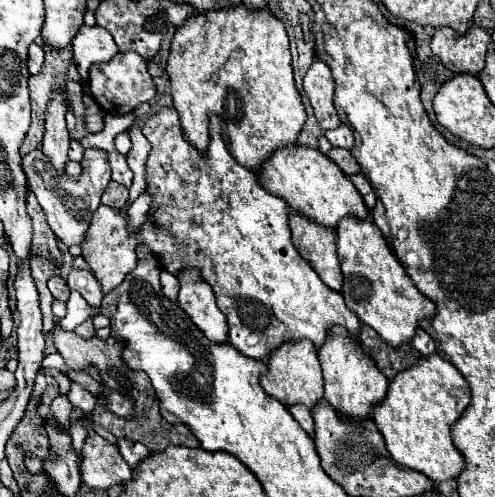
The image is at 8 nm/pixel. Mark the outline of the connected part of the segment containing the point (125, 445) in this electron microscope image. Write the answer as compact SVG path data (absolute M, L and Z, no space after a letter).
M118 439L118 449L130 467L136 467L136 463L142 461L144 457L148 457L148 453L150 453L142 443L134 443L128 439Z

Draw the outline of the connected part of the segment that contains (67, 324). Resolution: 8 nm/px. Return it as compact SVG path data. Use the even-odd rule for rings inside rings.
M70 291L70 299L66 307L68 307L66 317L58 321L64 331L73 331L78 325L90 319L90 313L94 311L94 307L88 307L86 301L82 301L82 297L74 291Z

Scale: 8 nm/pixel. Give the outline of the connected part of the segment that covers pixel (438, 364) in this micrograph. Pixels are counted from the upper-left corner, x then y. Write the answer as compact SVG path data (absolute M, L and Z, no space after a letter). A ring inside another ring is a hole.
M438 353L422 357L398 373L390 381L386 397L372 409L372 419L382 433L392 459L398 465L424 473L432 481L448 481L458 477L464 467L464 457L452 445L450 431L470 405L468 391L466 379Z

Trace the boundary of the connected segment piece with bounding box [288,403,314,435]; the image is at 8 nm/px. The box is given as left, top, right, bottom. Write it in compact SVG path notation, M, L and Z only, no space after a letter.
M296 403L296 405L290 405L290 407L288 407L288 411L290 411L290 415L300 423L300 427L302 427L308 435L312 435L312 433L314 433L314 419L312 419L312 411L310 411L306 405Z

